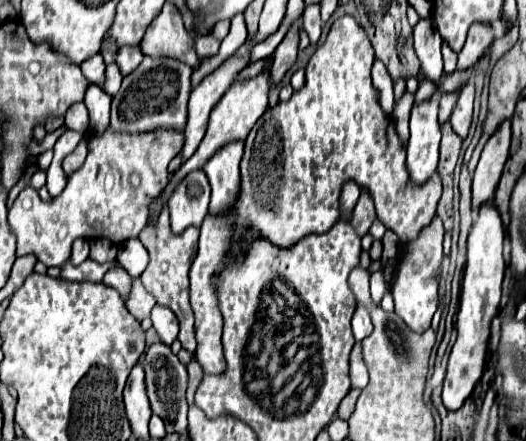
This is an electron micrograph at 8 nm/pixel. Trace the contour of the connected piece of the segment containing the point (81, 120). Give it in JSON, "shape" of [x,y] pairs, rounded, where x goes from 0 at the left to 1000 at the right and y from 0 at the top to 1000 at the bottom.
{"shape":[[[158,229],[139,234],[131,243],[131,252],[124,256],[124,288],[139,293],[146,302],[162,302],[169,288],[169,261],[165,261],[165,243]]]}

